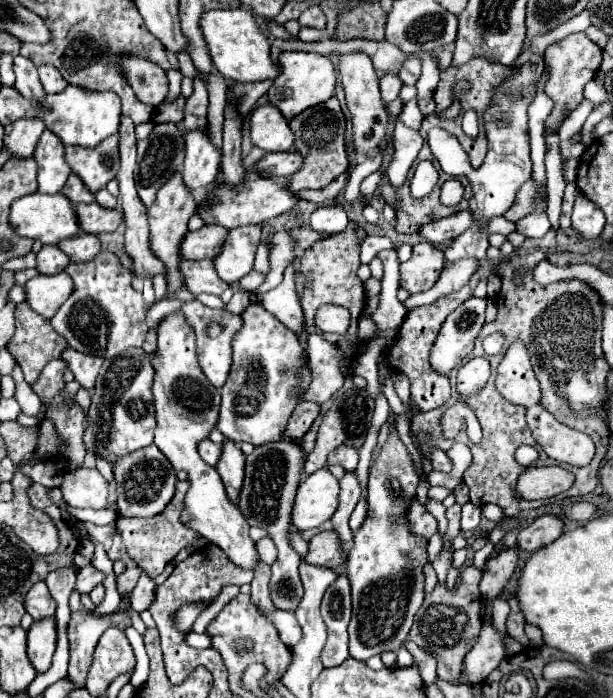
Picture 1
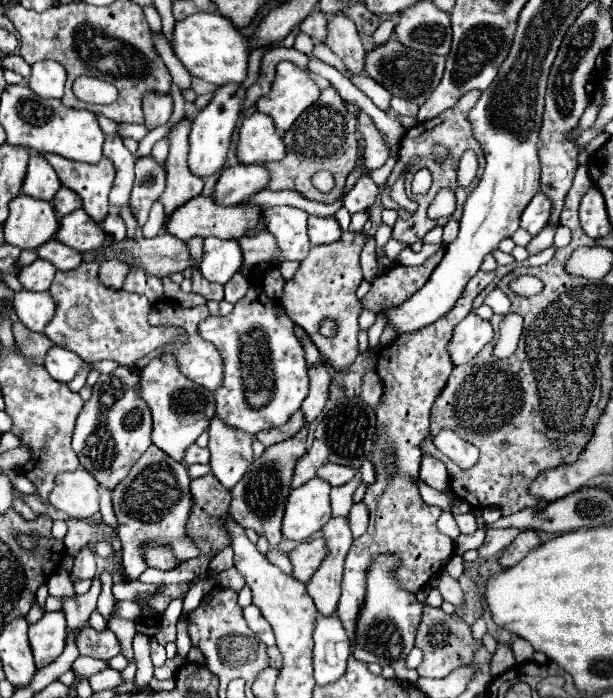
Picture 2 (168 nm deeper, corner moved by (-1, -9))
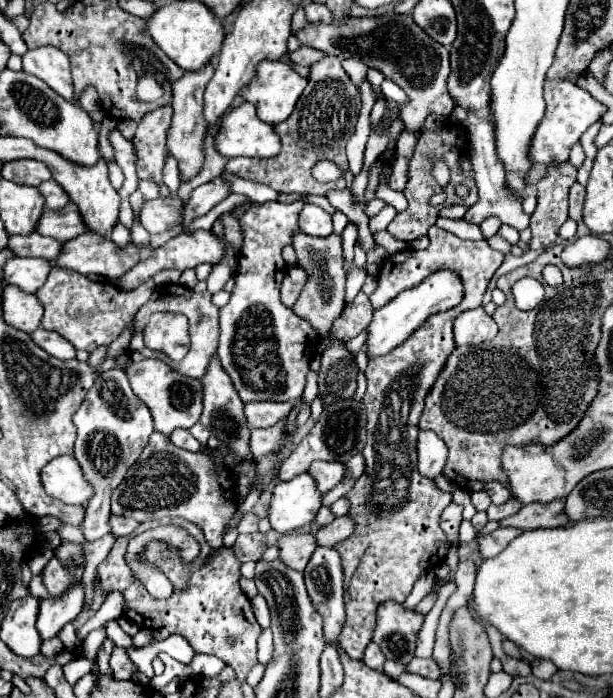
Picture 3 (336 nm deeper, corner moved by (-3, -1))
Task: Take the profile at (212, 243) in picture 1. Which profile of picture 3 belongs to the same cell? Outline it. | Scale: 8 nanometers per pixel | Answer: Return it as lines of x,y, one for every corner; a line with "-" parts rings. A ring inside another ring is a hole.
85,232
81,236
75,236
73,240
67,240
61,244
61,252
59,256
51,262
51,266
57,268
69,268
81,274
99,274
99,276
107,276
107,278
119,278
123,276
131,266
135,266
139,260
145,260
153,254
153,250
149,246
145,248
137,248
133,242
129,242
123,250
117,250
115,244
107,238
95,236
93,232

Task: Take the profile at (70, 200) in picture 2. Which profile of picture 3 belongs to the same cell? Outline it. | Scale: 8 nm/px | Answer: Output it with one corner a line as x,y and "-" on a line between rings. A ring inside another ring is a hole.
47,180
47,182
39,184
37,188
45,198
45,208
59,210
69,202
69,196
63,192
63,188
59,188
59,184
55,184
55,180

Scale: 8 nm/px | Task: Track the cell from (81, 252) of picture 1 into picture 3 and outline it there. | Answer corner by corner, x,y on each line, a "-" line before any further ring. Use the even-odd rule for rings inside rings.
33,232
27,236
9,236
9,250
15,256
23,256
23,258
55,260
55,256
61,250
61,244
53,238
47,238
47,236

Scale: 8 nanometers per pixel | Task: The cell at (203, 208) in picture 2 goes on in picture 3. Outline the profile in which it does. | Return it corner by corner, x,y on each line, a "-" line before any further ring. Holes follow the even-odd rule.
171,194
167,198
147,200
139,210
139,222
149,234
159,234
181,226
181,208
183,200
177,194

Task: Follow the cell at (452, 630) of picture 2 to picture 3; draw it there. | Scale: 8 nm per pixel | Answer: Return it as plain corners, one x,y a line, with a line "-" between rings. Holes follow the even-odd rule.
413,658
405,666
405,672
419,674
419,676
425,676
425,678
431,678
431,680
437,680
439,678
439,666
435,664
433,658

